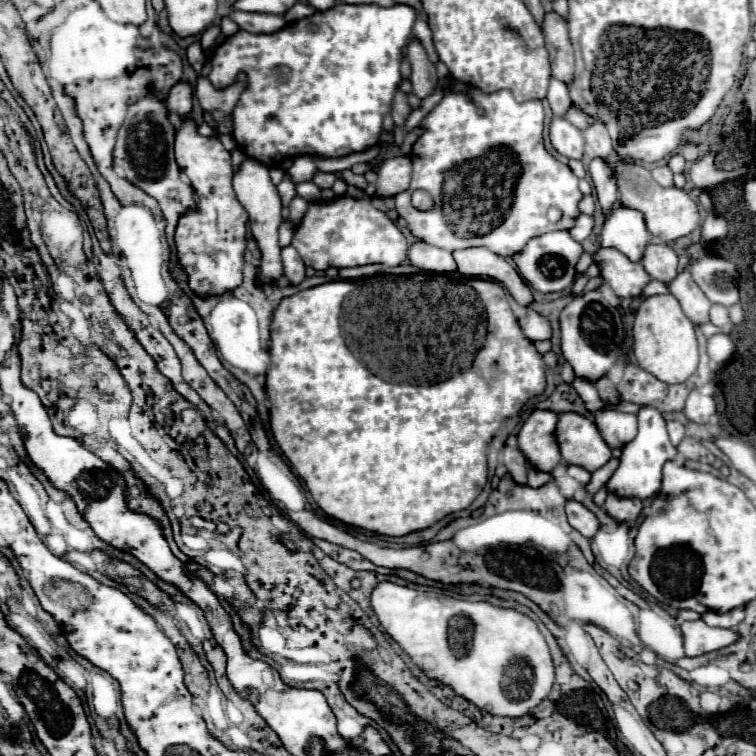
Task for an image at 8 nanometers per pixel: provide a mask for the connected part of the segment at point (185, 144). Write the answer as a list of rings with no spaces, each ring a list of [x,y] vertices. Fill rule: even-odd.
[[[194,121],[182,123],[176,133],[174,151],[180,171],[190,179],[196,193],[196,209],[182,213],[174,231],[178,265],[188,275],[188,287],[202,299],[234,291],[242,283],[248,213],[232,189],[230,153],[216,137],[198,135]]]

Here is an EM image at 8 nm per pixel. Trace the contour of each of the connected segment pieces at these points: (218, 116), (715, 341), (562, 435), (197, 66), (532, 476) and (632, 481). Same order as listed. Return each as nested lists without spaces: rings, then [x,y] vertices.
[[[238,73],[236,81],[224,91],[216,91],[206,77],[198,75],[196,87],[194,87],[194,97],[200,101],[202,109],[206,109],[214,115],[220,133],[230,133],[232,131],[230,111],[234,109],[240,93],[244,89],[246,89],[246,73]]]
[[[716,333],[708,339],[708,355],[710,359],[714,359],[716,363],[724,363],[732,357],[734,353],[734,343],[728,335],[724,333]]]
[[[560,413],[556,425],[556,443],[562,459],[586,471],[596,471],[612,457],[608,445],[600,437],[594,421],[578,413]]]
[[[198,41],[192,43],[192,45],[186,49],[186,57],[188,57],[188,63],[192,65],[192,69],[194,69],[196,73],[200,73],[202,63],[204,63],[204,51],[202,51],[202,47],[200,47]]]
[[[528,463],[528,487],[542,487],[550,481],[552,477],[548,473],[542,473],[542,471],[536,471],[530,463]]]
[[[640,407],[636,413],[638,417],[638,435],[624,445],[622,455],[620,455],[620,465],[614,471],[614,475],[608,479],[606,489],[618,497],[638,497],[638,499],[648,499],[660,491],[660,481],[662,481],[662,465],[668,459],[676,457],[676,447],[670,443],[668,433],[666,433],[666,421],[658,409],[652,407]]]

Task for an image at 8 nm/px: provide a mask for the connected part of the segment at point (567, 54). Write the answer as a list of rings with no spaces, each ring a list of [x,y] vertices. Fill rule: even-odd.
[[[554,11],[546,13],[544,17],[544,37],[546,37],[546,49],[550,53],[552,77],[568,85],[574,79],[574,49],[568,39],[566,21]]]

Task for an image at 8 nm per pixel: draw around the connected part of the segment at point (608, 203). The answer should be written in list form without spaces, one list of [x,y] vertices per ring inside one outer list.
[[[594,159],[588,167],[588,173],[592,177],[592,183],[594,183],[594,189],[596,189],[596,197],[602,205],[602,213],[604,217],[608,217],[612,213],[612,205],[618,201],[618,191],[614,191],[614,173],[612,169],[600,161],[600,159]]]

